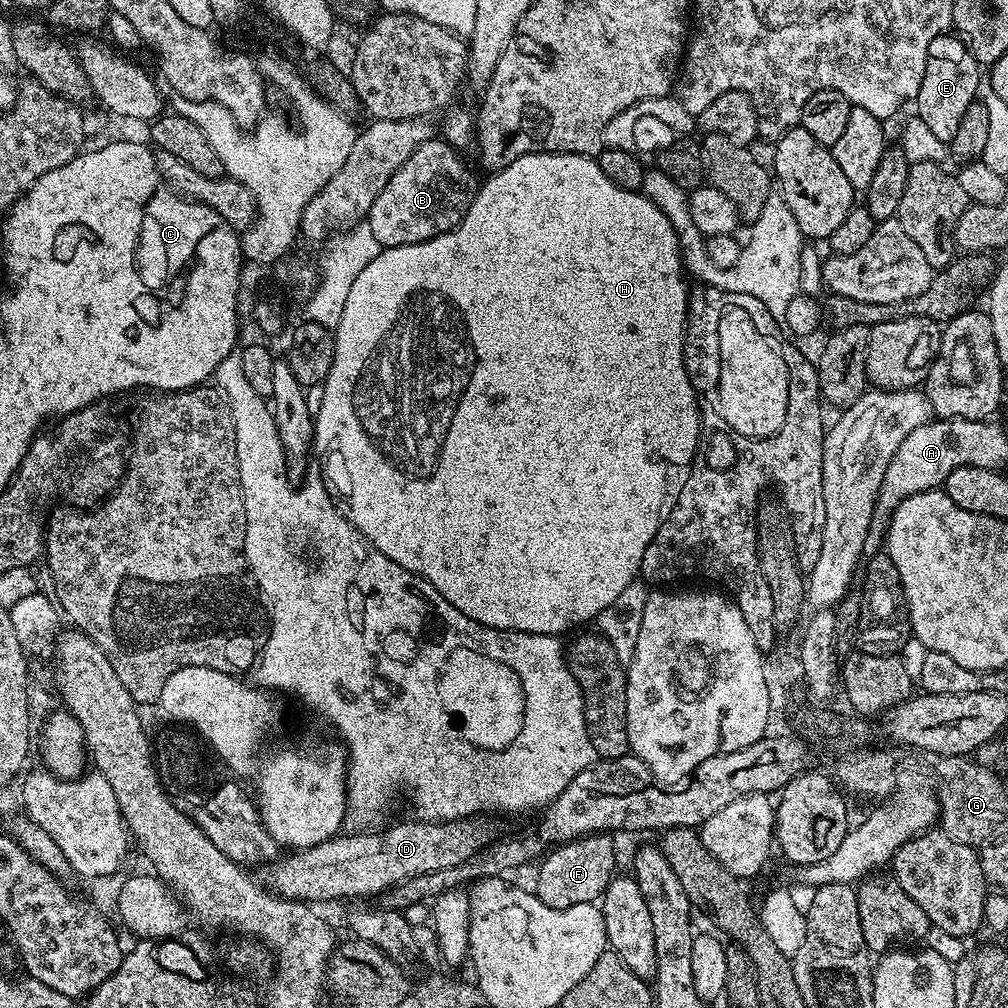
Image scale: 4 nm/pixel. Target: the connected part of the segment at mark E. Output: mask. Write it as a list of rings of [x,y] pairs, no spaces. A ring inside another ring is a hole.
[[[945,34],[930,42],[926,74],[922,74],[922,86],[914,101],[914,112],[922,118],[922,122],[926,122],[926,127],[938,139],[951,142],[954,138],[958,125],[962,122],[962,114],[966,114],[966,110],[977,99],[980,72],[981,65],[977,64],[972,51],[960,41],[959,36]]]

